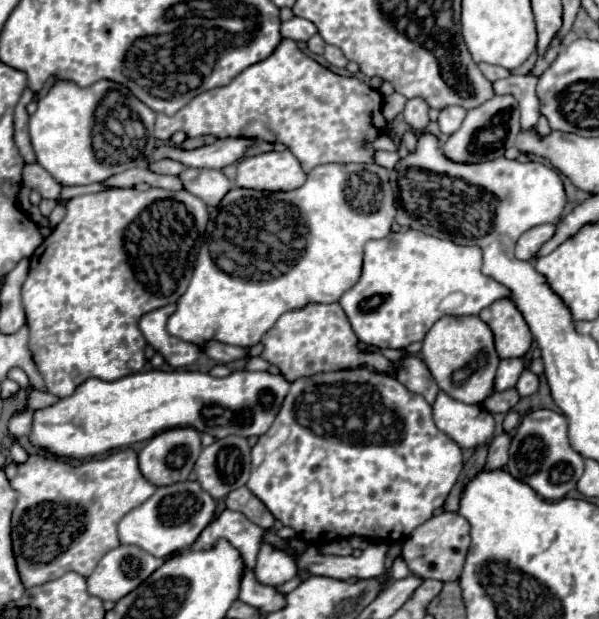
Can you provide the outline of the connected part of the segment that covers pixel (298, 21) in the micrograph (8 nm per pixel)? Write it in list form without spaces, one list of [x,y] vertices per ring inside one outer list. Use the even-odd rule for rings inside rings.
[[[295,16],[295,18],[287,20],[287,22],[283,22],[279,32],[281,32],[283,38],[291,38],[291,40],[299,42],[299,40],[309,40],[317,32],[317,28],[309,20]]]

